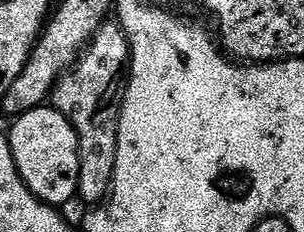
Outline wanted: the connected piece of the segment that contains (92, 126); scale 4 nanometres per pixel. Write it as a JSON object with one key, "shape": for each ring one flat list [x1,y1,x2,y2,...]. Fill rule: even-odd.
{"shape":[[110,20,95,32,81,58,62,75,54,87,52,105,72,124,78,137,80,180,77,197,90,204,105,203,116,168,118,129,122,101,130,69,130,41,117,21]]}

